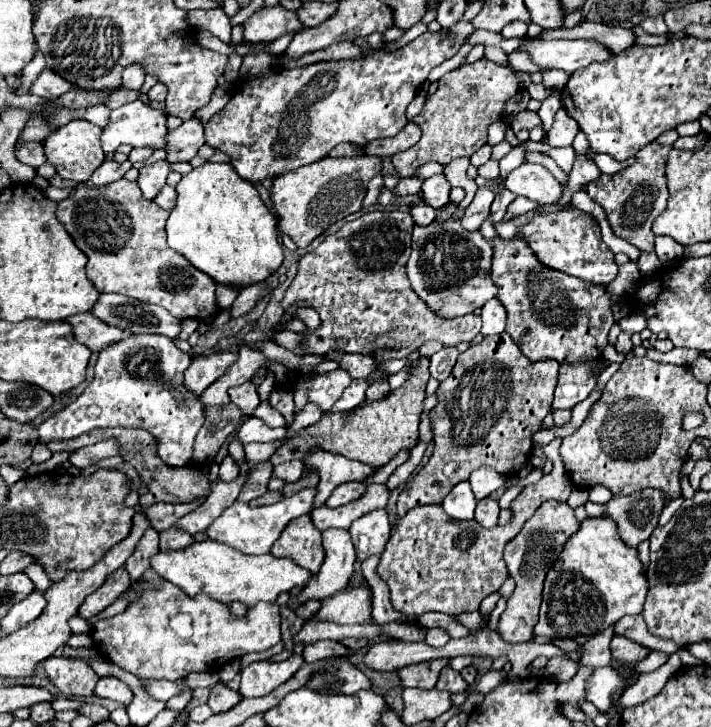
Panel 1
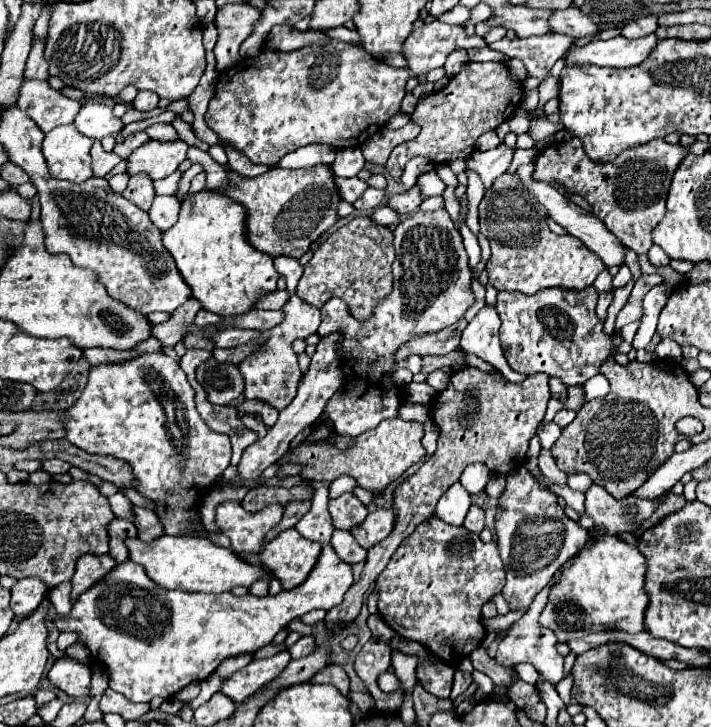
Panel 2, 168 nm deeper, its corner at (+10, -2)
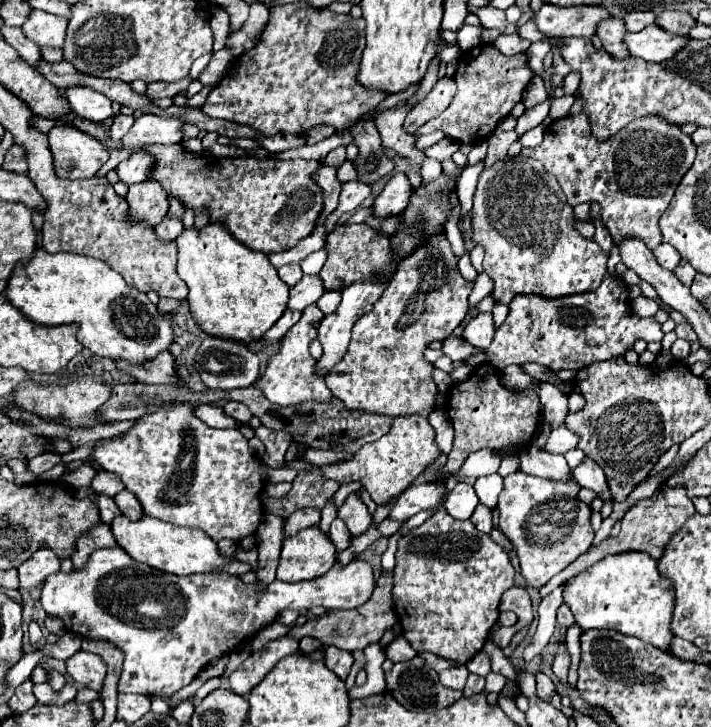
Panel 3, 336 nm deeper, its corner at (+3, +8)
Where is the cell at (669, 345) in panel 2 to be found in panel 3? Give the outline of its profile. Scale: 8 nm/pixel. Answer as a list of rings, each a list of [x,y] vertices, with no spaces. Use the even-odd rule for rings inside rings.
[[[606,274],[604,282],[594,292],[564,296],[548,300],[542,296],[516,296],[510,304],[510,314],[504,324],[496,330],[486,360],[504,370],[508,364],[538,362],[558,372],[560,366],[566,370],[582,370],[592,362],[608,360],[612,356],[624,356],[636,340],[660,342],[664,336],[660,324],[654,318],[640,318],[630,312],[628,318],[628,286]]]

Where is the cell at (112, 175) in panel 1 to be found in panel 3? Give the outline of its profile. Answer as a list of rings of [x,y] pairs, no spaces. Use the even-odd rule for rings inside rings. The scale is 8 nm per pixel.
[[[116,114],[114,116],[114,124],[110,126],[110,136],[114,142],[122,140],[124,134],[130,130],[130,126],[134,124],[134,116],[124,116],[124,114]]]

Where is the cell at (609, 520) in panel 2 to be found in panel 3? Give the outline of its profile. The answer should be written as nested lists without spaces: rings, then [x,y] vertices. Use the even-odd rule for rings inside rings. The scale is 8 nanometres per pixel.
[[[584,458],[580,466],[576,466],[572,470],[572,478],[582,486],[582,488],[590,488],[594,490],[596,494],[602,492],[602,490],[608,490],[608,484],[606,484],[606,476],[602,472],[602,468],[592,460],[592,458]]]

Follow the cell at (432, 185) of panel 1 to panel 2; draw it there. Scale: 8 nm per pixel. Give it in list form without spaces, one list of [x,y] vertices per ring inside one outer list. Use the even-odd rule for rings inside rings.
[[[413,186],[411,190],[393,196],[387,204],[389,204],[391,208],[395,208],[397,212],[407,214],[407,212],[415,212],[415,210],[421,206],[423,200],[425,200],[425,198],[423,198],[423,194],[421,194],[421,188],[419,188],[419,186]]]

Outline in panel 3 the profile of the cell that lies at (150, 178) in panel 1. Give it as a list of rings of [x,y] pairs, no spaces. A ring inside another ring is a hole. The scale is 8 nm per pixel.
[[[152,180],[132,184],[126,200],[130,224],[144,222],[148,228],[156,228],[156,224],[160,224],[170,206],[166,192],[160,188],[160,184],[154,184]]]

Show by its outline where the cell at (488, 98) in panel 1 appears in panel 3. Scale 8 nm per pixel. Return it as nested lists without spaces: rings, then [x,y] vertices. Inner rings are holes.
[[[482,44],[466,52],[466,56],[458,58],[458,68],[454,80],[458,84],[458,92],[454,102],[444,110],[438,118],[426,122],[416,136],[430,134],[436,128],[442,128],[446,136],[462,142],[462,144],[480,144],[484,142],[498,126],[502,118],[510,114],[510,110],[522,100],[522,94],[532,80],[532,70],[528,66],[526,54],[504,56],[498,48]]]

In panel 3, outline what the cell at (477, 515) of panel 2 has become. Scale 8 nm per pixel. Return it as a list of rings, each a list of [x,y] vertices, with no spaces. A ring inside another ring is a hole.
[[[478,504],[476,510],[474,510],[474,514],[472,514],[472,518],[470,518],[470,522],[472,522],[480,532],[490,534],[490,530],[492,530],[492,512],[490,512],[490,508],[486,508],[484,504]]]

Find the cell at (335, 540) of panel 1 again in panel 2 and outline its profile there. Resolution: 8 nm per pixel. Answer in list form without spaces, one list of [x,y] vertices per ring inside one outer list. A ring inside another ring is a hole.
[[[331,544],[323,546],[317,566],[311,570],[309,578],[301,586],[293,590],[281,590],[277,596],[263,596],[263,598],[253,594],[233,596],[231,592],[189,594],[181,590],[165,590],[145,574],[143,566],[127,560],[123,564],[117,564],[115,570],[111,570],[105,576],[103,582],[95,584],[85,594],[81,594],[71,614],[67,618],[57,616],[55,624],[61,632],[63,630],[79,632],[79,642],[89,648],[91,658],[99,662],[105,670],[109,670],[109,688],[123,694],[131,702],[151,702],[151,698],[155,696],[169,698],[181,688],[209,678],[223,658],[253,654],[259,648],[271,644],[275,634],[283,626],[287,626],[293,618],[299,618],[315,608],[331,610],[343,600],[343,594],[351,584],[353,584],[351,566],[335,554]]]

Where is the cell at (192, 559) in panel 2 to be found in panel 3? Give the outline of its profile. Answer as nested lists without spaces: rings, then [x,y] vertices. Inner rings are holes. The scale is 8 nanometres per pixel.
[[[116,516],[116,520],[112,520],[110,528],[112,528],[112,534],[116,536],[116,544],[130,558],[134,558],[136,562],[148,564],[156,570],[176,574],[176,576],[190,576],[196,572],[212,572],[232,560],[232,558],[224,558],[218,552],[216,542],[212,538],[204,536],[204,532],[196,530],[196,528],[172,526],[168,522],[160,522],[150,516],[142,516],[136,522],[130,522],[126,516]]]

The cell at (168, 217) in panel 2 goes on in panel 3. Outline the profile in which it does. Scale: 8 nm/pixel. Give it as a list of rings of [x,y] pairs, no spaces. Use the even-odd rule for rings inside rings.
[[[164,218],[158,226],[156,226],[156,236],[160,236],[160,242],[176,242],[176,236],[180,236],[182,232],[182,222],[176,218]]]

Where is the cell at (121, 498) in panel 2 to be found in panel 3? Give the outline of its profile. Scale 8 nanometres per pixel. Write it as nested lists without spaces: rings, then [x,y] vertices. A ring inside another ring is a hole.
[[[100,470],[100,472],[92,478],[92,490],[96,490],[98,494],[116,496],[118,492],[122,492],[122,490],[124,490],[124,484],[122,484],[120,476],[116,476],[114,472]]]

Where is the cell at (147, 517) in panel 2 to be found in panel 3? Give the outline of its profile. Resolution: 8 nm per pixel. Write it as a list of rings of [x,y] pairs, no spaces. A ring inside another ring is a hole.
[[[122,490],[120,494],[116,494],[116,496],[114,496],[114,502],[118,504],[120,512],[122,512],[126,518],[130,518],[130,520],[140,520],[140,518],[144,516],[140,502],[138,502],[136,496],[134,496],[132,492],[128,492],[128,490]]]

